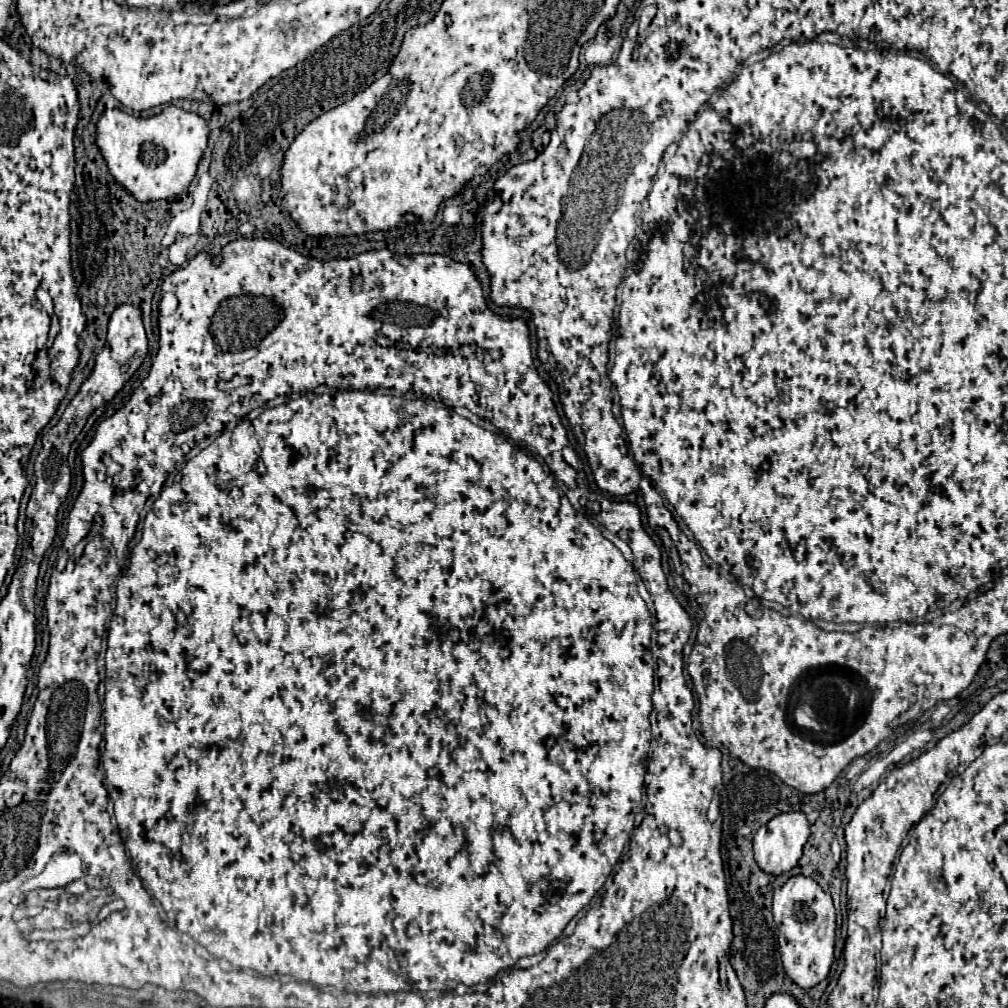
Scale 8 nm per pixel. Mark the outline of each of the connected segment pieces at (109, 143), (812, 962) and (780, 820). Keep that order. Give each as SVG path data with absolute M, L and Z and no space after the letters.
M176 105L152 117L134 117L120 109L106 109L96 123L96 145L112 177L138 201L168 199L186 191L208 147L208 137L208 123L200 115Z
M794 875L774 893L772 913L778 929L778 945L786 975L802 989L816 987L828 977L834 961L836 913L832 897L826 895L812 877Z
M802 811L780 813L774 819L770 819L766 825L762 825L754 835L754 859L760 865L760 869L764 869L766 873L772 875L786 873L798 863L802 847L808 837L810 837L810 823Z

